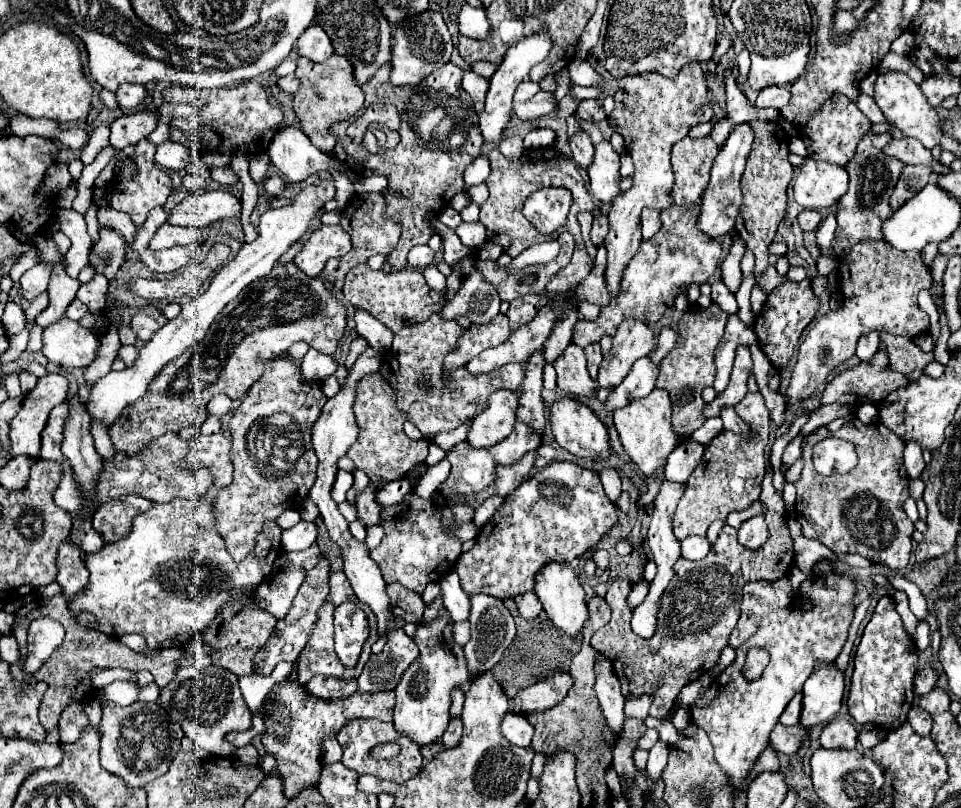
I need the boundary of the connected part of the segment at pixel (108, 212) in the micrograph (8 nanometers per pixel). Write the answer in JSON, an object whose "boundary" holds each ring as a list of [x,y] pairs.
{"boundary":[[[101,208],[99,212],[99,224],[101,226],[109,226],[113,230],[117,230],[119,234],[123,234],[127,238],[127,242],[131,244],[133,238],[135,238],[135,224],[131,222],[129,216],[117,212],[117,210],[111,210],[111,208]]]}

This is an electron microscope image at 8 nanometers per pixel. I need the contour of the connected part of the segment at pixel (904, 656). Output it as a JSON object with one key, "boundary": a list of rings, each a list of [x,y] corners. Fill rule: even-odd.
{"boundary":[[[883,596],[865,626],[863,638],[855,652],[855,670],[849,688],[849,714],[857,724],[875,724],[881,730],[893,732],[903,726],[913,704],[913,678],[917,672],[917,648],[905,634],[901,616],[895,610],[891,596]]]}

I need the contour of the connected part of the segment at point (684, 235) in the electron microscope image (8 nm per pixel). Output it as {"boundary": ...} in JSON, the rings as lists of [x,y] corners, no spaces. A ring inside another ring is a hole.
{"boundary":[[[685,136],[673,146],[671,164],[675,174],[675,188],[673,188],[675,204],[671,210],[661,212],[661,222],[663,222],[661,230],[651,240],[641,242],[637,254],[625,268],[619,294],[615,294],[611,302],[605,308],[601,308],[599,318],[577,320],[573,332],[573,342],[577,346],[585,348],[585,336],[587,342],[599,342],[603,336],[613,336],[617,332],[617,326],[627,318],[637,318],[645,324],[653,324],[673,304],[679,292],[687,292],[691,282],[705,284],[709,278],[713,278],[721,262],[721,246],[697,228],[697,218],[699,218],[701,194],[707,188],[711,164],[717,152],[719,146],[711,140],[711,136],[705,138]]]}

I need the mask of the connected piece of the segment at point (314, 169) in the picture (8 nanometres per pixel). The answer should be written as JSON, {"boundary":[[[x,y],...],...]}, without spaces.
{"boundary":[[[283,126],[271,140],[267,154],[271,164],[289,180],[289,182],[303,182],[311,174],[327,172],[327,170],[341,170],[343,166],[317,150],[307,136],[299,128]]]}

